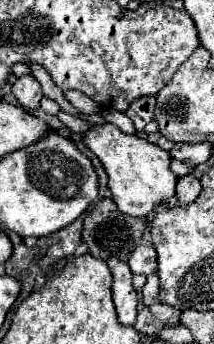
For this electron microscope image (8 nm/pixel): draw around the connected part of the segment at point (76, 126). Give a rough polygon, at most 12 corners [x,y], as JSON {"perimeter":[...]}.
{"perimeter":[[59,112],[61,120],[67,128],[75,132],[87,132],[89,122],[77,116]]}

